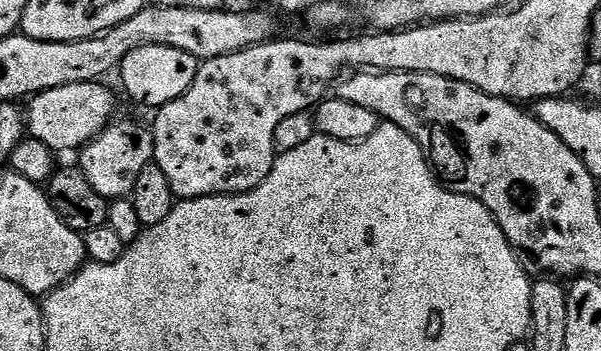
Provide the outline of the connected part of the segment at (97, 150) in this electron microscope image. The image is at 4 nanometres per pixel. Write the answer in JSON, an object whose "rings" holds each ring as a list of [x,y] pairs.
{"rings":[[[121,119],[109,124],[105,130],[89,143],[86,143],[79,152],[79,168],[88,184],[95,193],[105,200],[128,199],[135,189],[135,180],[139,173],[147,169],[147,165],[153,162],[155,145],[153,144],[153,133],[148,126],[136,123],[133,119]]]}

